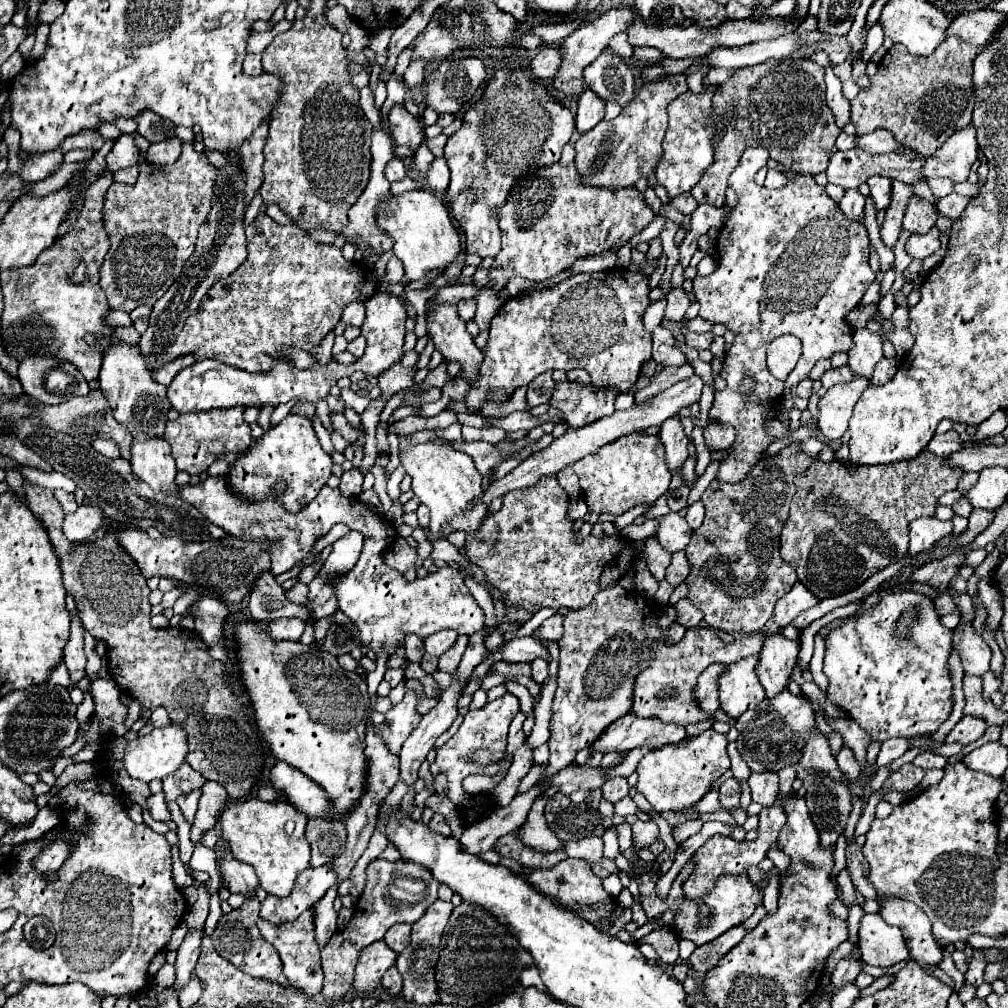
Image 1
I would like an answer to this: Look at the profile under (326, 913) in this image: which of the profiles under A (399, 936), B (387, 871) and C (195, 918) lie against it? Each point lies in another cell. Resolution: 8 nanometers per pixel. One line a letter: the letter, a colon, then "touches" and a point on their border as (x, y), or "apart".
A: apart
B: touches (329, 939)
C: apart

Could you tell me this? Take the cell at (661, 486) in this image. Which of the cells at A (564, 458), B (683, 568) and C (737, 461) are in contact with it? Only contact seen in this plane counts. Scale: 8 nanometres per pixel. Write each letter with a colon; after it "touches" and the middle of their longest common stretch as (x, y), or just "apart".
A: touches (606, 443)
B: apart
C: apart

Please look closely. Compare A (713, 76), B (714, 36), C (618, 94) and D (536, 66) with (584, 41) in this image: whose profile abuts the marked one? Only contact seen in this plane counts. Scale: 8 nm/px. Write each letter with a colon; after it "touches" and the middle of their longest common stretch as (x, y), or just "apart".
A: apart
B: touches (631, 24)
C: touches (588, 65)
D: touches (559, 66)

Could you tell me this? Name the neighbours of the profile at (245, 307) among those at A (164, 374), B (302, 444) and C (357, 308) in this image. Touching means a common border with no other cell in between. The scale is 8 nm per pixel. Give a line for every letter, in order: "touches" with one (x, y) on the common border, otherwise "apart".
A: touches (182, 355)
B: apart
C: touches (350, 303)

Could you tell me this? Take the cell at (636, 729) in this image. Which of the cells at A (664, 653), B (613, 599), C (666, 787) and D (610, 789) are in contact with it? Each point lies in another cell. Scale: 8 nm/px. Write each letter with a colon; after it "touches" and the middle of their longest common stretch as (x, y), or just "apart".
A: touches (658, 718)
B: touches (608, 725)
C: touches (665, 744)
D: apart

